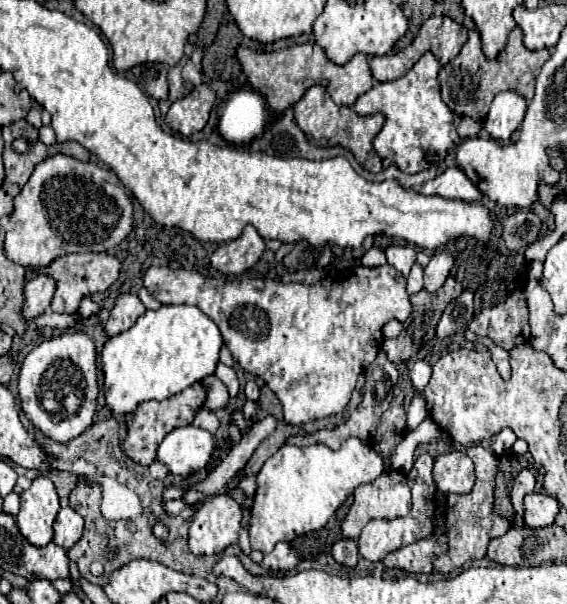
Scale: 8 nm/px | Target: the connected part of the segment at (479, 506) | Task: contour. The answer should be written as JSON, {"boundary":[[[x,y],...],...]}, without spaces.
{"boundary":[[[480,444],[470,446],[466,450],[468,458],[472,458],[476,466],[476,484],[468,494],[448,494],[446,496],[446,536],[448,536],[448,552],[434,560],[434,570],[440,574],[450,574],[452,570],[460,568],[468,560],[480,560],[486,556],[486,548],[490,538],[504,536],[510,530],[510,522],[500,518],[492,512],[492,492],[494,492],[494,478],[496,478],[496,456],[482,448]]]}

